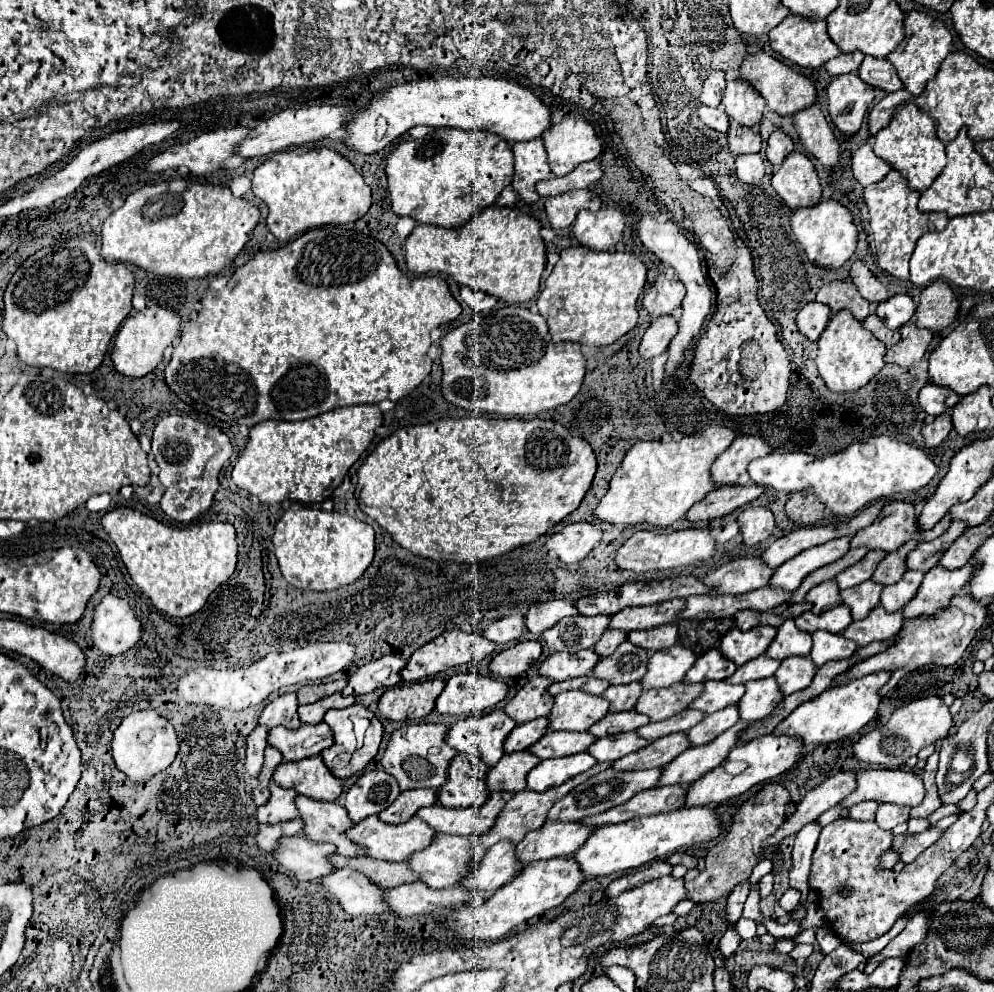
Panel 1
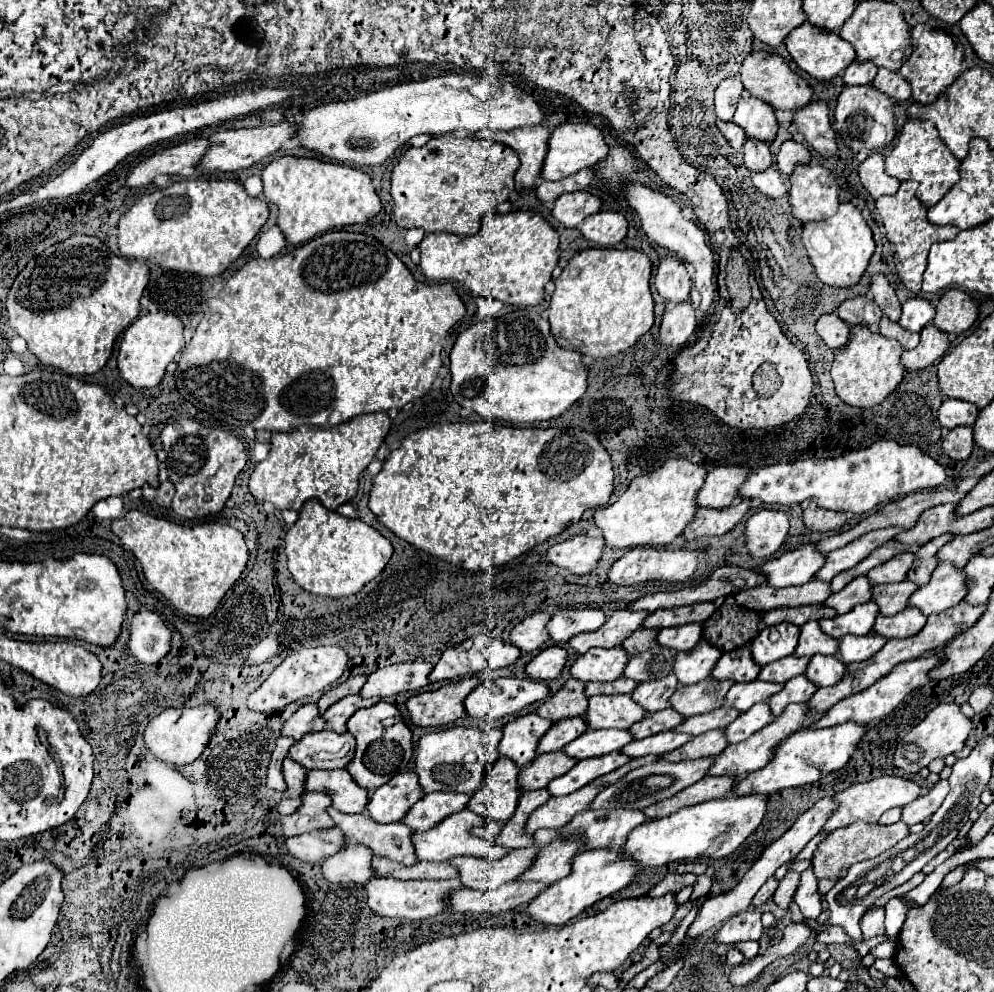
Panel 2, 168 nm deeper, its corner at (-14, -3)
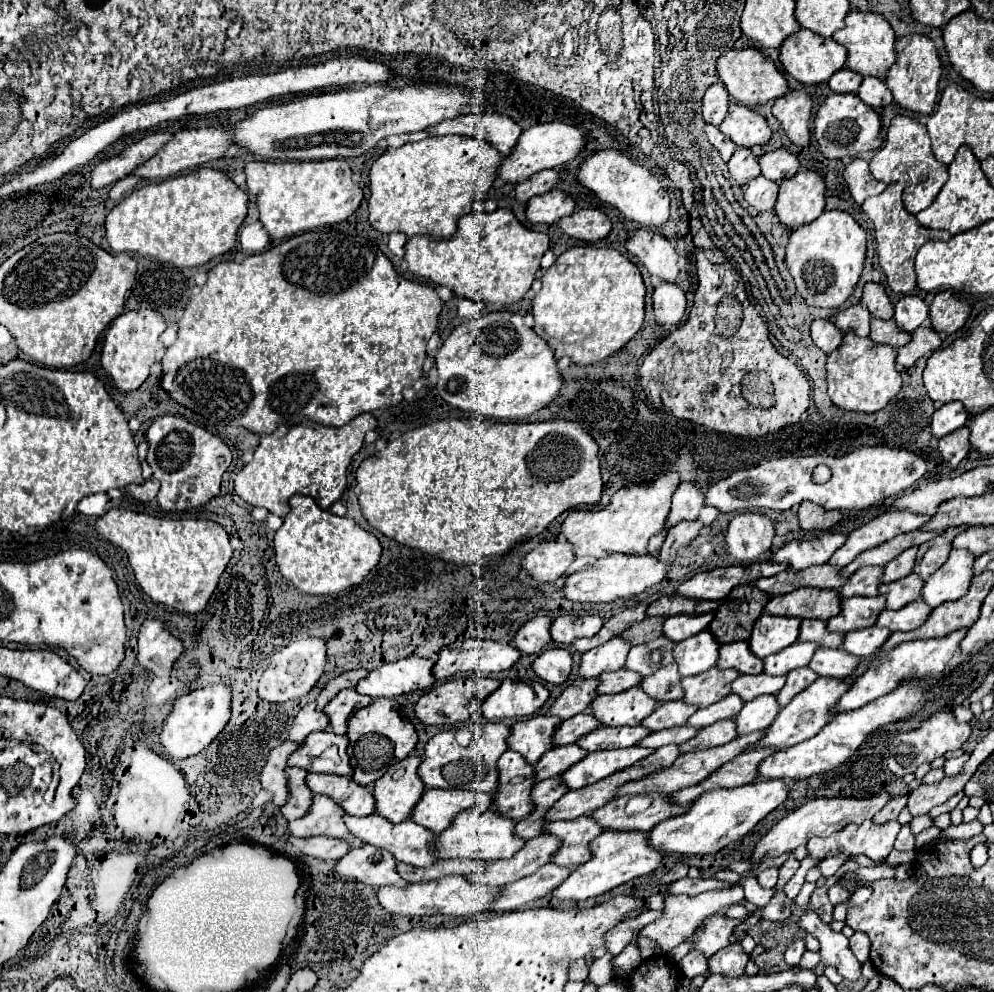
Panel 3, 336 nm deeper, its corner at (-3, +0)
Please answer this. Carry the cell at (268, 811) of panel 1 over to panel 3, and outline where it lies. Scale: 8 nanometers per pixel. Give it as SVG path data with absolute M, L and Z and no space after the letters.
M316 794L312 798L310 810L302 818L288 822L288 832L292 836L300 836L300 838L306 838L306 836L342 838L350 846L362 846L362 842L348 832L342 816L344 816L344 812L340 812L340 808L328 796Z

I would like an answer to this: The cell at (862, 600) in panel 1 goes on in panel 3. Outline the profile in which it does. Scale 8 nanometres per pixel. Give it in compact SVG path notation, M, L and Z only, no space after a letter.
M908 574L906 578L900 578L890 584L880 584L880 594L886 598L886 608L900 610L902 606L918 600L922 584L924 582L916 574Z

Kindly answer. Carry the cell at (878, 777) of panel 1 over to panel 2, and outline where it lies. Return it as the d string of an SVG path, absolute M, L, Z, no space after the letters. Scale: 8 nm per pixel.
M879 777L867 783L857 783L851 785L849 789L845 789L843 793L835 795L835 803L837 809L831 813L831 817L827 819L827 823L823 825L823 833L831 833L839 827L847 827L855 821L867 821L867 823L877 823L879 817L889 811L891 807L905 807L911 801L915 801L919 797L919 785L909 781L909 779L901 779L901 777Z

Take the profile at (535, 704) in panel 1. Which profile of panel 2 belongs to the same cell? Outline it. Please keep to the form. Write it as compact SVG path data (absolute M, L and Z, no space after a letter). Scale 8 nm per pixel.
M569 679L559 693L547 697L539 705L537 715L547 717L547 719L551 719L555 723L561 721L561 719L571 719L571 717L585 715L585 711L587 711L587 697L585 697L583 689L585 689L583 681Z

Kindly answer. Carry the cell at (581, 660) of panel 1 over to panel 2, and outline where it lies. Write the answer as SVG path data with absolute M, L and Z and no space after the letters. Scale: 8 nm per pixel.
M621 645L613 649L591 649L573 663L571 675L585 683L615 681L623 675L627 661L629 661L629 655Z

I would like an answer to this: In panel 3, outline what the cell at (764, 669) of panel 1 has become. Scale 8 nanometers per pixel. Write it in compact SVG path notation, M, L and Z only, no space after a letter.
M794 642L782 652L764 658L764 672L770 676L786 676L794 668L808 666L816 648L818 646L814 642Z

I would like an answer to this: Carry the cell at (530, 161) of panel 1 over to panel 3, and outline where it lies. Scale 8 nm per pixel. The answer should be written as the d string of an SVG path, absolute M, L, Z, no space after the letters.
M472 112L460 118L452 118L440 126L428 128L428 132L432 136L448 136L448 134L474 136L492 144L502 156L510 156L518 144L522 128L510 116L498 112L486 112L486 114Z

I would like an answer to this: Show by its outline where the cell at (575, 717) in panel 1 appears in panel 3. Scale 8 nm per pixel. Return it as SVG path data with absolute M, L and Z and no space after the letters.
M638 686L620 694L596 696L590 704L592 716L604 726L638 726L642 718L650 716L656 700L648 698Z

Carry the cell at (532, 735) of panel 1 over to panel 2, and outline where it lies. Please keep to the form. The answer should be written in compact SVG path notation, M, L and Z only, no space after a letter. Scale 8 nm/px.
M573 717L573 719L563 719L559 723L555 723L547 735L539 741L539 753L549 753L549 751L559 751L565 745L569 745L569 741L577 739L581 733L587 731L587 723L583 717Z

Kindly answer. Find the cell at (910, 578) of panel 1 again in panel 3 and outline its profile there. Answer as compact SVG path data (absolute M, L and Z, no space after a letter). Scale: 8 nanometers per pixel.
M952 550L948 560L924 582L920 598L936 608L944 602L958 600L970 586L974 556L966 550Z

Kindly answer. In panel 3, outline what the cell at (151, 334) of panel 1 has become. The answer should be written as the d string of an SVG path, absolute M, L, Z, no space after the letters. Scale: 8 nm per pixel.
M134 310L120 314L104 336L102 368L112 376L120 390L136 390L150 374L150 366L156 362L158 350L164 348L160 336L166 330L166 320L154 310Z

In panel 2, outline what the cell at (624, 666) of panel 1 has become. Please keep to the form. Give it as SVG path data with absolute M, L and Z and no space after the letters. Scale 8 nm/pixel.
M655 643L651 649L637 653L629 659L623 677L635 679L637 683L649 679L661 679L673 671L673 661L675 661L675 651Z

